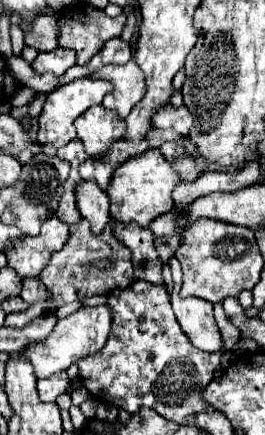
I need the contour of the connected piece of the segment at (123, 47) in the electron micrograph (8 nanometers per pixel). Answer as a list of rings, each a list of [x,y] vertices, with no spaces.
[[[115,37],[115,39],[107,41],[103,45],[103,49],[87,65],[89,65],[89,71],[93,73],[93,71],[101,69],[107,63],[125,65],[129,59],[131,59],[131,43],[125,42],[120,37]]]

